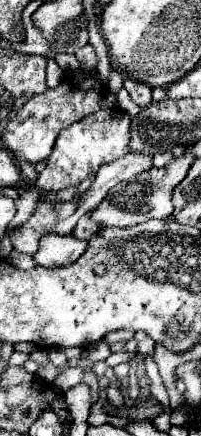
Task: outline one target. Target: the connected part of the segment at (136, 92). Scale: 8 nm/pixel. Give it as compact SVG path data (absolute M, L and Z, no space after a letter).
M125 77L123 87L129 91L131 99L133 99L139 107L151 103L151 87L147 87L147 85L139 83L139 81L133 81L133 79L129 79L129 77Z

